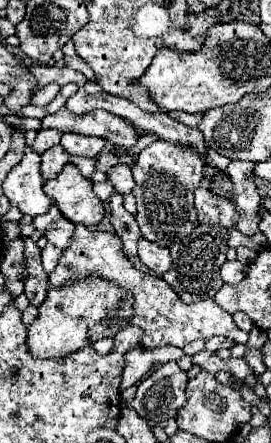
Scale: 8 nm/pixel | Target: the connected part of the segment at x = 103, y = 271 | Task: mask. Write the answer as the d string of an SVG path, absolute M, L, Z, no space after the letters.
M76 226L72 234L72 242L66 250L62 250L58 266L52 270L48 276L48 286L58 288L58 286L70 286L78 280L86 280L88 276L100 276L104 280L114 282L116 286L122 286L124 290L130 290L134 296L134 306L132 306L132 316L128 320L130 326L138 326L144 336L140 342L142 350L154 350L160 346L178 346L184 348L188 342L198 340L198 338L212 338L212 336L226 336L234 340L236 344L246 344L248 334L242 332L232 316L220 308L212 298L194 302L194 304L184 304L180 296L156 274L150 272L140 272L132 266L132 262L126 258L122 250L122 240L116 234L110 232L98 232L98 230L88 230L86 226Z

